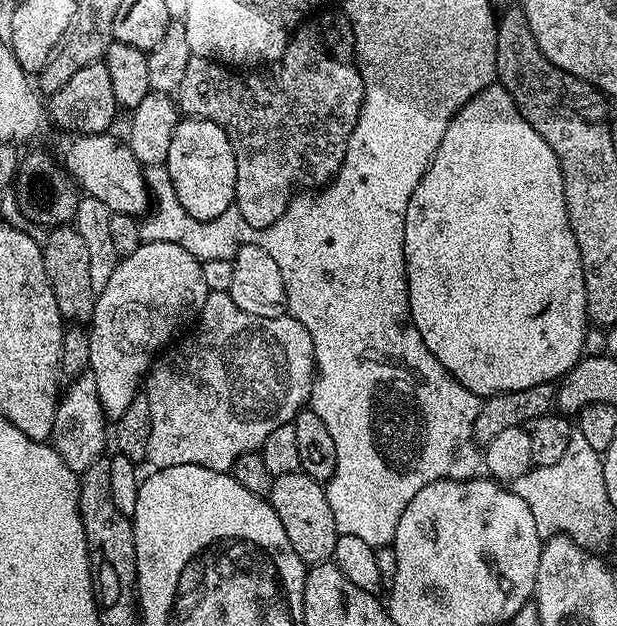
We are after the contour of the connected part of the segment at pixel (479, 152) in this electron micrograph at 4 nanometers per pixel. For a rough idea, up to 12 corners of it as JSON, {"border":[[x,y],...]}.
{"border":[[502,86],[404,217],[410,316],[473,395],[583,358],[560,161]]}

